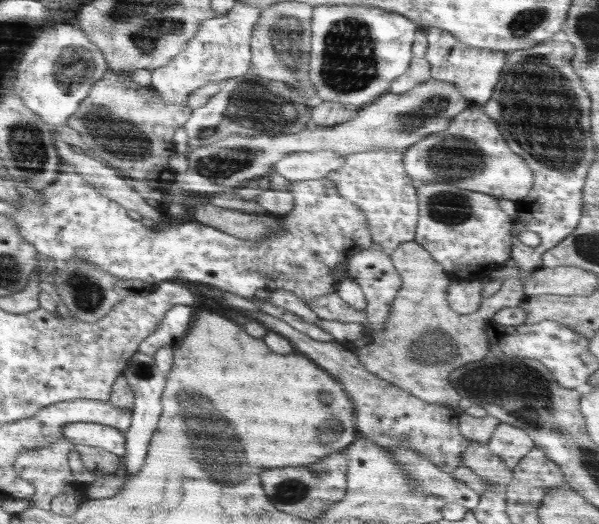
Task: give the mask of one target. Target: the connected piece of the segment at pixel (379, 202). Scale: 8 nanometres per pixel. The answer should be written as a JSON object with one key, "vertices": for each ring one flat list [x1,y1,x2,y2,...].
{"vertices":[[370,150,370,152,348,154,347,158,344,168,330,172,327,177,334,183,336,191,346,200,353,202,366,215,373,242,379,244,386,252,391,252,402,243,414,241,419,219,417,189,412,186,412,180,404,170,402,154,394,150,392,152,390,150]]}

